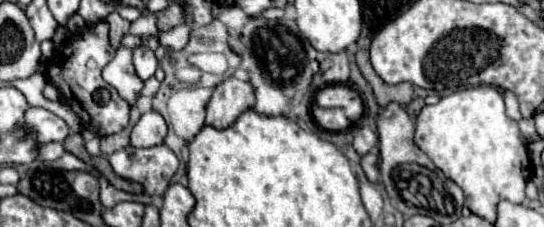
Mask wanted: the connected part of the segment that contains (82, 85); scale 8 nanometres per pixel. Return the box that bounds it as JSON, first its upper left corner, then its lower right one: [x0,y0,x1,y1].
[47,20,129,136]

